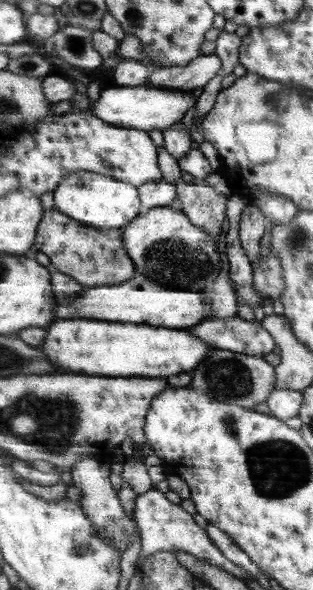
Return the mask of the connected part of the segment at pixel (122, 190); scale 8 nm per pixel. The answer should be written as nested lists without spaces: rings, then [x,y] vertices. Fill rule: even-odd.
[[[90,171],[66,175],[53,192],[53,199],[53,208],[58,212],[72,217],[72,220],[77,220],[82,225],[104,231],[121,230],[142,213],[142,201],[139,199],[139,191],[135,185]]]

